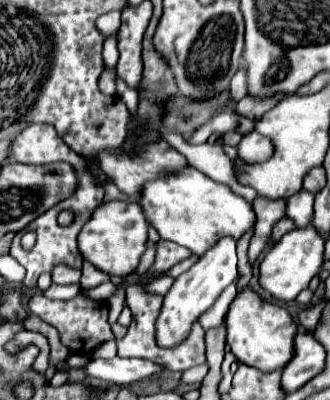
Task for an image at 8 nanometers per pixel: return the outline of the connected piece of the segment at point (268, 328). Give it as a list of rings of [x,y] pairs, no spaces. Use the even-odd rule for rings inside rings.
[[[245,287],[229,305],[229,311],[225,315],[225,331],[225,341],[241,363],[257,367],[261,371],[275,371],[283,369],[283,365],[293,355],[293,337],[297,323],[291,319],[287,309],[265,301],[257,291]]]

